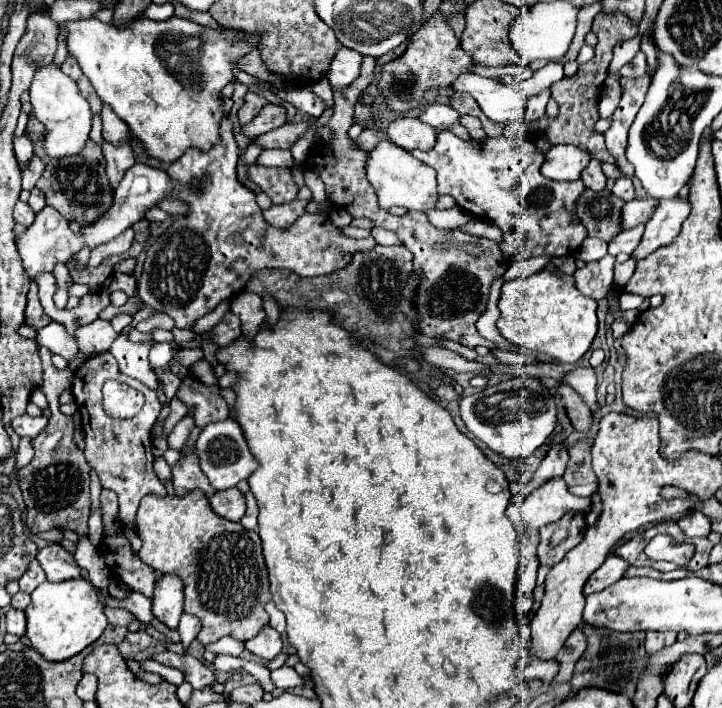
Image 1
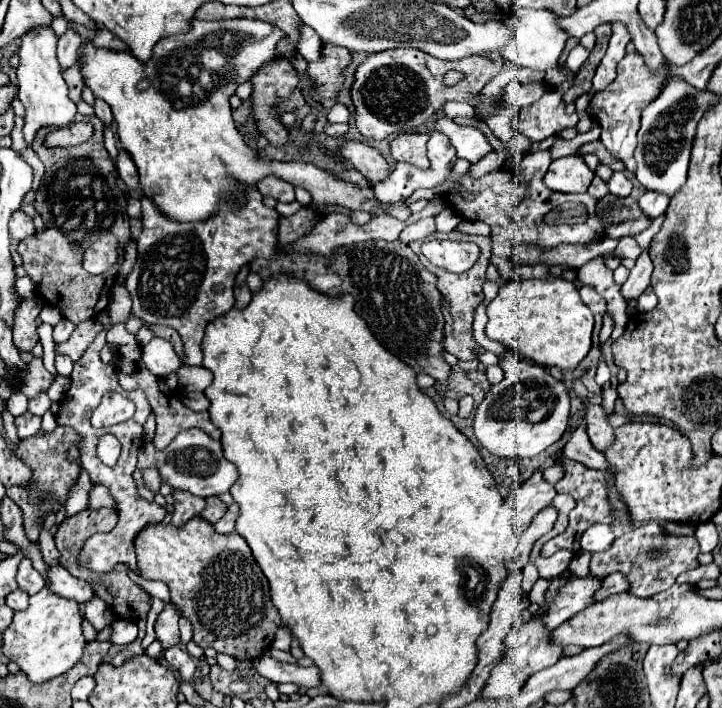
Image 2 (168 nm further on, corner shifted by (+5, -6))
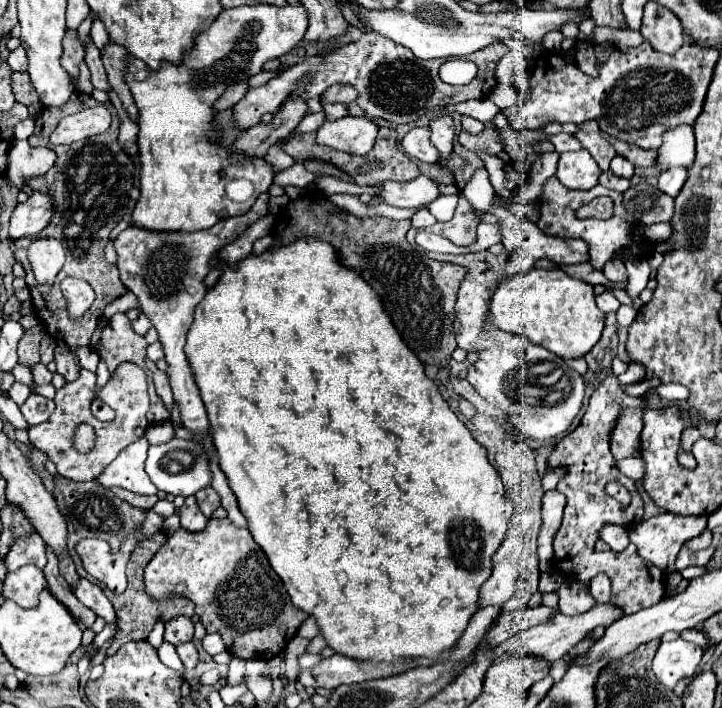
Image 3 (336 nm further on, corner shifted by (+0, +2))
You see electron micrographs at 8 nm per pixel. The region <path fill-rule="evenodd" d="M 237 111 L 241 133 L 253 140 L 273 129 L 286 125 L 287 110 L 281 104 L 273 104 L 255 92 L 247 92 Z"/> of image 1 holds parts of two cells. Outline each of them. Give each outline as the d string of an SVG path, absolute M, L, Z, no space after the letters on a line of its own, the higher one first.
M247 92L243 97L243 103L237 111L237 119L240 125L247 124L259 113L260 109L267 104L267 99L257 95L255 92Z
M267 102L247 124L241 125L241 133L253 140L273 129L286 125L287 110L281 104Z

